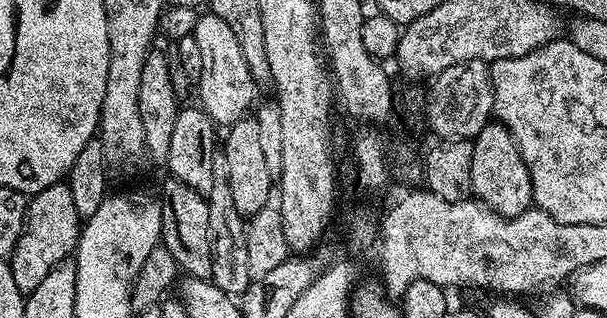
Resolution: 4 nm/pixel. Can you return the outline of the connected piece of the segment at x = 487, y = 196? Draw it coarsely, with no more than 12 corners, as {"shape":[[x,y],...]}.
{"shape":[[496,119],[472,138],[472,196],[501,217],[533,205],[517,144]]}

